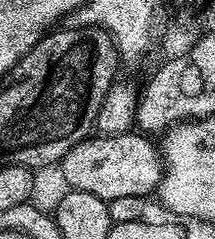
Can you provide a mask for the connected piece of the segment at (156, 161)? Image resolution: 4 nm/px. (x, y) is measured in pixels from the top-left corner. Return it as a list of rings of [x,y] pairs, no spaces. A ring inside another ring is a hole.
[[[143,133],[126,135],[99,135],[88,137],[78,143],[61,161],[63,179],[68,188],[108,201],[114,199],[135,199],[138,195],[147,195],[158,188],[163,179],[165,166],[163,156]]]

